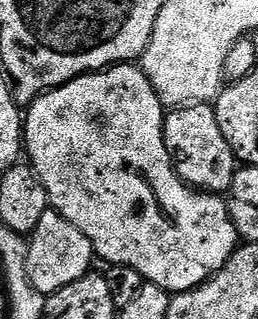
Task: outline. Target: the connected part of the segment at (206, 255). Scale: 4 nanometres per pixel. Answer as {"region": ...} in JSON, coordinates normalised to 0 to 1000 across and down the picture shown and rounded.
{"region":[[[481,197],[391,216],[376,229],[322,229],[310,241],[291,241],[236,273],[182,282],[116,320],[109,342],[120,345],[101,345],[97,354],[97,480],[101,489],[120,489],[112,514],[140,549],[163,561],[186,633],[205,646],[209,665],[267,687],[267,699],[283,699],[283,712],[298,712],[298,724],[314,724],[314,737],[329,737],[329,749],[345,749],[345,762],[368,777],[372,809],[399,815],[403,806],[419,834],[531,837],[531,850],[547,850],[558,884],[643,906],[667,925],[713,918],[756,906],[767,893],[787,893],[841,850],[857,850],[857,837],[872,837],[872,824],[888,824],[934,746],[926,727],[911,721],[911,705],[895,696],[895,658],[884,633],[845,605],[791,605],[740,589],[686,549],[632,420],[640,332],[593,273],[593,260],[554,232],[554,219],[535,201]]]}

